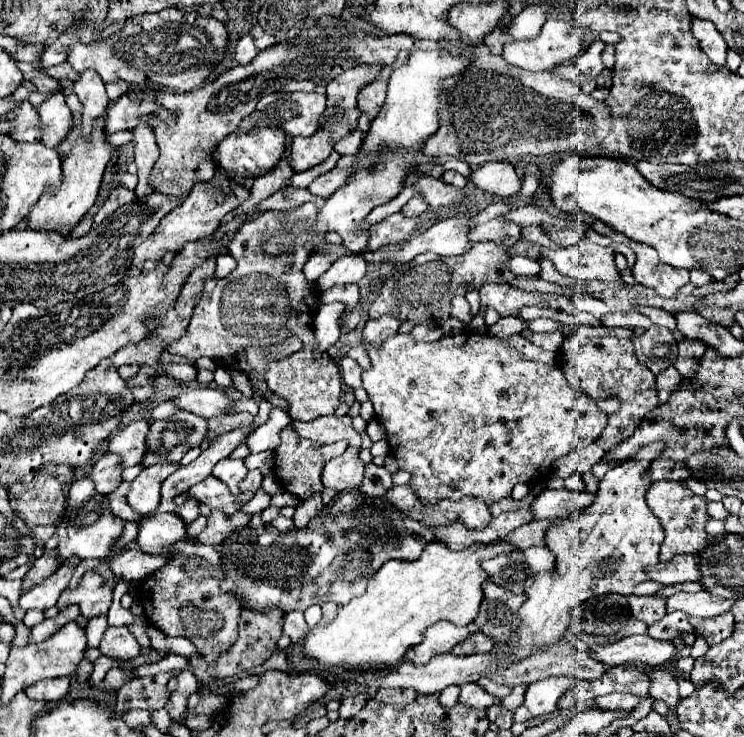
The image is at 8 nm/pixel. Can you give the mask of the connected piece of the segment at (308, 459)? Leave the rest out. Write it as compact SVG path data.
M291 426L281 430L281 444L275 448L275 458L281 462L281 484L287 492L295 494L299 500L305 500L307 496L311 496L311 492L321 492L323 484L321 484L321 470L323 464L327 464L327 460L343 454L347 450L347 442L333 442L333 444L319 444L313 440L307 440L303 436L299 436Z

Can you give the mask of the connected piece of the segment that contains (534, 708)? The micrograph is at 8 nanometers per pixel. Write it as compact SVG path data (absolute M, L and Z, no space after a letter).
M571 676L547 678L547 680L530 684L526 690L523 705L529 708L531 720L539 720L542 715L554 712L563 692L567 688L571 688L573 684L575 684L575 678L571 678Z

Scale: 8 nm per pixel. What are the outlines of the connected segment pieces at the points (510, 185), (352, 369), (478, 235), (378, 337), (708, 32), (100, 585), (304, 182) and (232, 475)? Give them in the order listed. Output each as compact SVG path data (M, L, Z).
M487 162L475 168L469 174L469 182L473 182L481 192L501 200L513 198L521 188L515 168L507 162Z
M343 356L341 362L339 362L339 370L341 370L343 382L349 388L359 388L361 386L361 368L359 368L359 364L353 358Z
M495 218L487 224L475 226L469 232L471 242L487 242L489 240L489 242L495 242L497 246L505 246L505 248L511 248L519 238L521 238L519 226L513 222L507 222L503 218Z
M385 314L385 316L377 318L377 320L367 320L365 330L363 330L363 336L371 344L381 344L385 338L395 336L397 330L399 330L399 326L401 326L401 320L399 318Z
M693 18L693 24L691 24L693 32L695 32L695 38L699 40L701 48L705 50L705 54L709 56L709 60L717 66L725 66L725 60L727 60L727 44L723 40L723 36L719 34L719 30L715 28L713 22L707 22L707 20L699 20L699 18Z
M89 570L85 572L81 584L75 590L65 590L59 596L57 608L63 610L71 604L77 604L81 608L81 614L87 620L91 620L95 616L107 614L111 606L111 596L113 596L113 588L107 584L107 580L99 572Z
M333 151L325 162L301 173L295 173L291 178L290 186L307 188L315 178L331 171L339 161L340 155Z
M225 458L225 460L219 460L217 466L213 468L213 476L221 482L225 482L229 486L229 492L235 496L239 492L239 482L245 478L247 474L247 466L243 464L243 460L231 460L231 458Z

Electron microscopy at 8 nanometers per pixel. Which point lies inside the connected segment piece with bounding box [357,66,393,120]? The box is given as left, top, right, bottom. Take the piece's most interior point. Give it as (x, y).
(371, 97)

